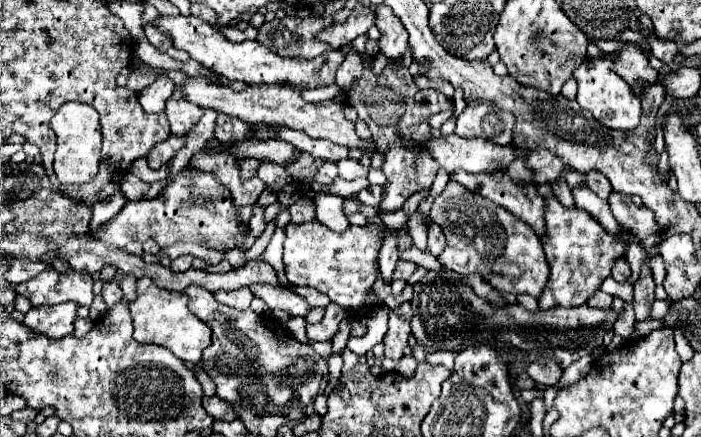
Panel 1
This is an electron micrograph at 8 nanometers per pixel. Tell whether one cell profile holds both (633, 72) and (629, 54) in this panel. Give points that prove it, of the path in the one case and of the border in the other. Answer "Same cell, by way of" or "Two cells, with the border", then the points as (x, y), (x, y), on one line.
Same cell, by way of (637, 65)

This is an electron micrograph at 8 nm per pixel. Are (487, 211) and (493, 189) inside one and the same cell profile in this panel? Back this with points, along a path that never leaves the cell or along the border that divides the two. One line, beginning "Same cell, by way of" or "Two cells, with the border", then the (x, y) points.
Two cells, with the border (455, 180), (464, 188), (480, 194), (480, 196), (495, 202), (498, 206), (502, 206), (503, 209), (519, 218), (519, 221), (525, 223)

